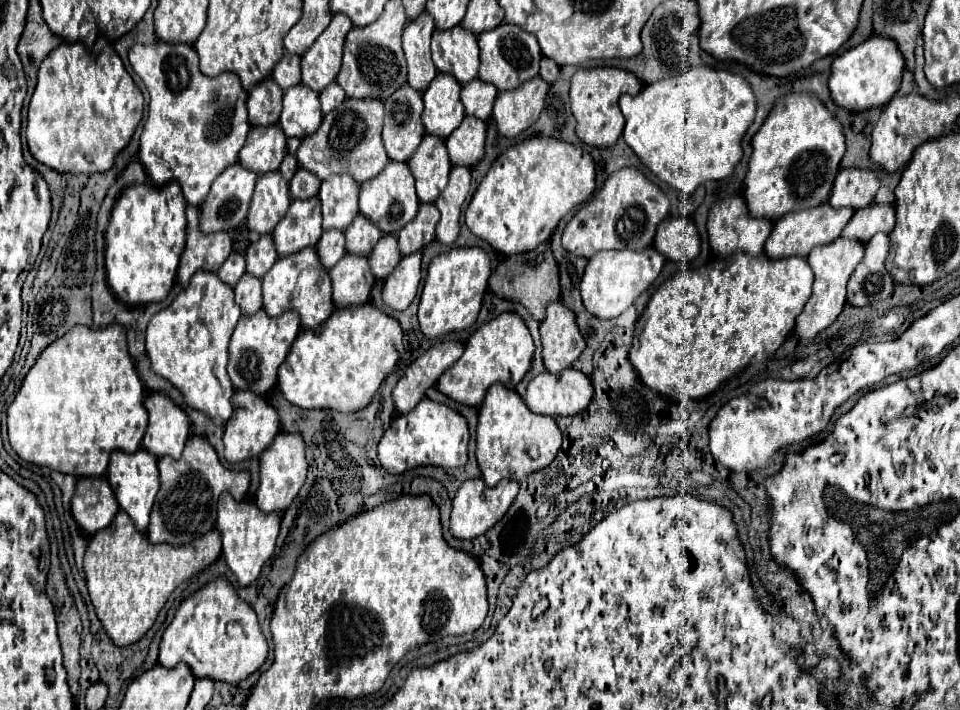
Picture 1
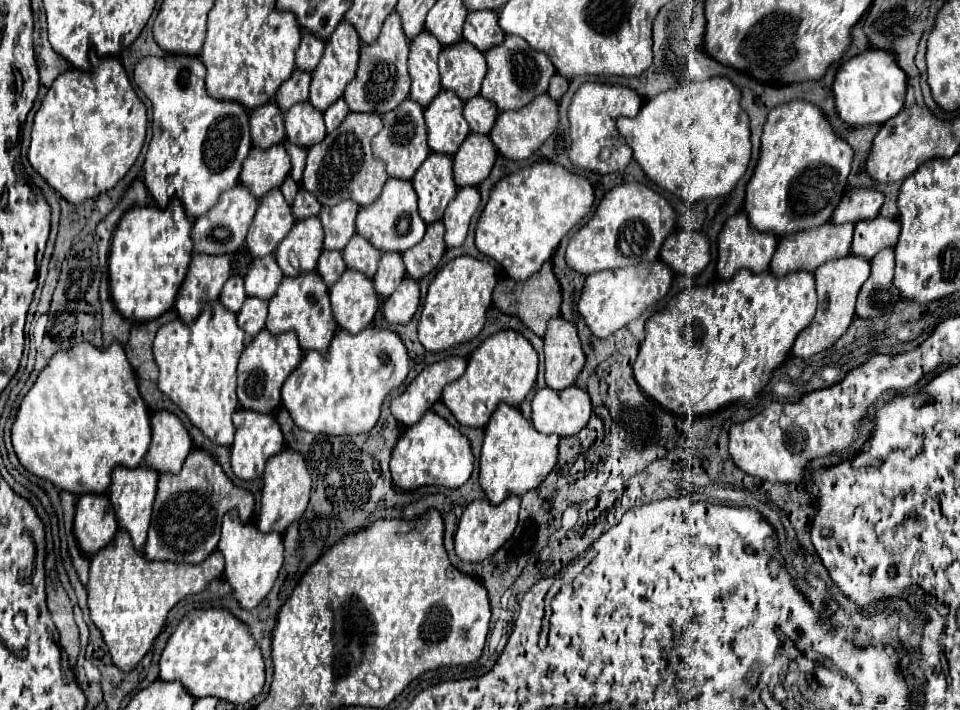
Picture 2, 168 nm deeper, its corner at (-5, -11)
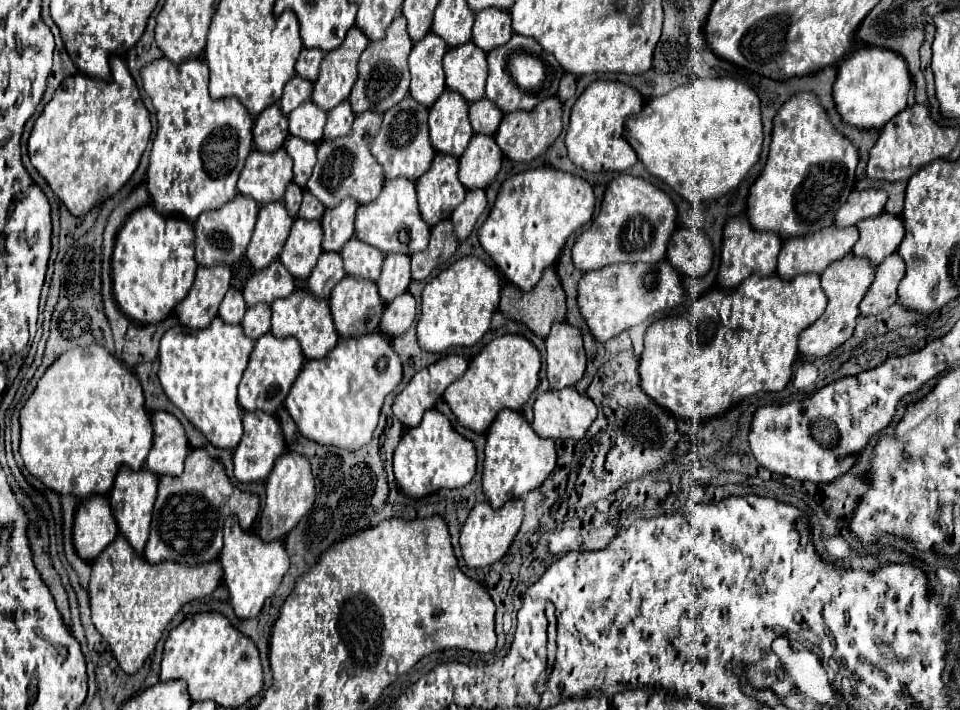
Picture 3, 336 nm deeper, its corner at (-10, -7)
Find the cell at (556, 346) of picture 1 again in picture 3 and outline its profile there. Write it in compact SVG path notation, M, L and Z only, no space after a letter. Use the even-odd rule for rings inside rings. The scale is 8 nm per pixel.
M555 322L547 344L547 380L551 390L575 386L585 372L585 350L579 328Z

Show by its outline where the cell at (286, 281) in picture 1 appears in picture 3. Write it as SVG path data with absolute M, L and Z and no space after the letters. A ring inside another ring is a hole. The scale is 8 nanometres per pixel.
M297 290L291 294L291 298L279 298L271 304L273 316L271 316L271 334L277 338L287 338L293 336L301 344L301 350L307 360L319 360L323 358L329 350L335 348L339 336L333 326L333 318L329 312L329 304L325 300L315 300L311 294L305 290Z

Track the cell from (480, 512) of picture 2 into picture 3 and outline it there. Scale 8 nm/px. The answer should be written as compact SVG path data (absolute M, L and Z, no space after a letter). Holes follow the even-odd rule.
M521 498L507 502L499 510L493 510L487 502L477 504L471 510L471 514L459 534L459 544L461 544L465 564L469 568L481 568L481 566L491 566L491 564L499 562L505 556L505 552L509 550L509 546L521 526L521 520L523 520L523 500Z

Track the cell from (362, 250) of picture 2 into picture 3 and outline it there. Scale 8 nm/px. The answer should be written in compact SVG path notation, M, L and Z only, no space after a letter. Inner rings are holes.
M353 236L343 246L341 258L343 258L347 276L363 278L363 280L371 280L371 282L375 282L379 278L381 266L385 260L385 256L377 248L361 242L357 236Z

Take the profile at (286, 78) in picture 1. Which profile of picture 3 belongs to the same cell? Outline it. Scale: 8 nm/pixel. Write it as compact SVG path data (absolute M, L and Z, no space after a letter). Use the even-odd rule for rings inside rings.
M299 76L291 78L291 82L285 86L285 92L283 92L283 98L281 98L283 114L289 116L301 102L307 102L311 98L311 92L313 92L311 82L305 82Z

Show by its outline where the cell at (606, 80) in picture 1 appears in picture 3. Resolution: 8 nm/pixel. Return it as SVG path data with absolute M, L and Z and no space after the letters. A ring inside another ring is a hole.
M607 80L591 82L571 110L571 124L565 136L569 160L587 172L623 172L631 168L637 162L637 154L623 138L623 122L629 114L637 114L641 108L643 96L635 88Z

